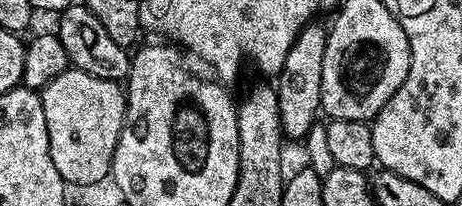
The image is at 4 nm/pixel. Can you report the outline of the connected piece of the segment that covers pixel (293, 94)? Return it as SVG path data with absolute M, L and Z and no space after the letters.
M319 23L305 25L284 59L284 67L276 74L278 106L283 134L287 138L305 138L306 133L316 122L322 107L320 79L324 75L324 47L326 46L327 26Z

